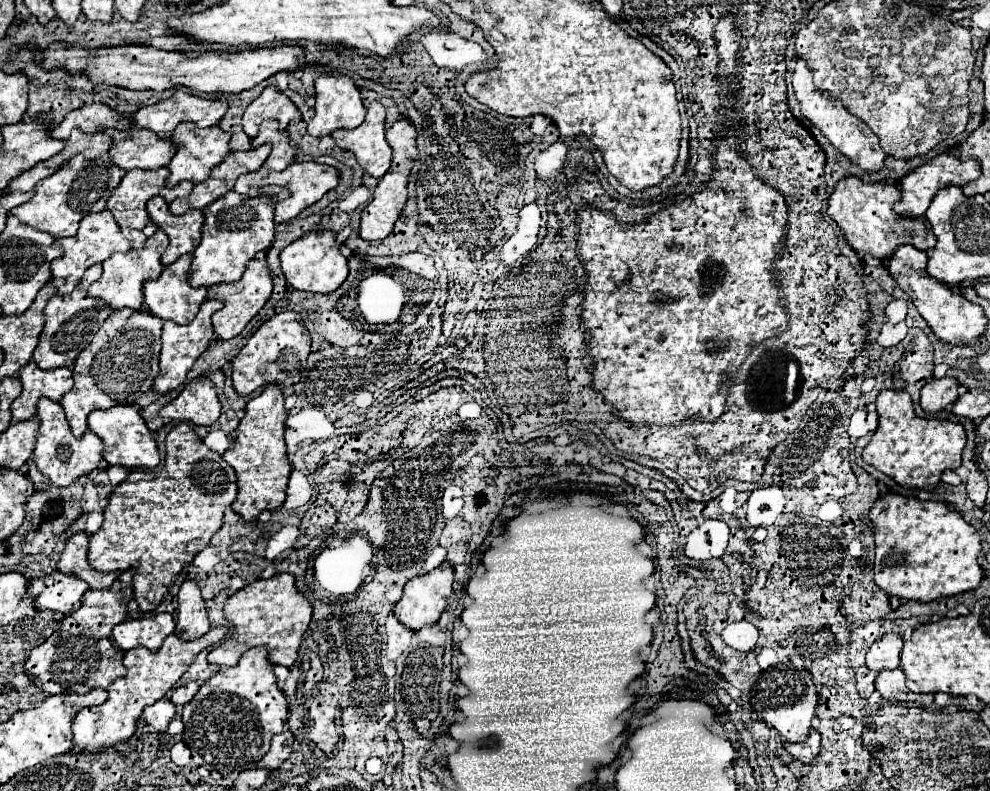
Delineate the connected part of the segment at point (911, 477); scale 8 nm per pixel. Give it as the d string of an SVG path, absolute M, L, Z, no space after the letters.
M882 390L876 398L876 410L880 424L870 444L864 448L862 458L894 478L900 486L932 490L940 482L944 470L956 470L960 466L960 456L966 446L962 424L938 418L918 418L912 400L904 390Z

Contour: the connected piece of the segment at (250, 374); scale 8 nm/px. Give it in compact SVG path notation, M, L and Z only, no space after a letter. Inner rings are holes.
M284 310L276 316L272 316L268 322L264 322L254 332L254 336L248 340L248 344L240 350L240 354L234 358L234 362L232 362L234 364L234 368L232 368L234 390L240 396L246 396L246 394L254 392L256 388L268 386L268 384L292 386L298 380L300 372L304 370L308 354L310 354L310 334L304 328L302 314ZM292 376L294 376L294 380L292 380Z

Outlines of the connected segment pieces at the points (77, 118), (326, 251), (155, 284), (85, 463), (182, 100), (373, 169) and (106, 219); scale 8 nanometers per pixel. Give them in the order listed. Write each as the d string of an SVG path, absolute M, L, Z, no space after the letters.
M90 104L90 106L82 106L74 112L70 112L62 124L58 124L52 130L52 138L56 140L66 140L70 136L70 132L78 128L82 132L102 132L106 128L114 128L114 130L130 130L132 124L126 116L120 116L118 112L114 112L110 106L106 104Z
M308 232L302 238L294 240L282 250L280 268L290 288L304 292L320 292L320 294L334 292L348 276L348 262L340 254L340 246L336 242L334 232Z
M190 254L182 256L174 264L166 266L158 280L148 280L144 284L144 304L150 310L150 314L154 314L162 320L172 320L176 324L186 324L186 322L194 320L194 316L198 314L200 304L206 300L206 288L192 288L188 284L190 262L192 262Z
M50 398L38 400L36 418L40 420L36 448L32 452L32 458L38 466L38 470L54 484L54 486L70 486L74 480L88 476L92 470L96 470L102 462L102 440L94 432L86 432L82 440L74 438L68 426L68 420L64 416L64 410L58 402L52 402Z
M178 90L174 96L154 104L142 106L134 112L132 122L138 130L148 128L162 138L168 138L180 122L194 122L202 128L214 126L226 114L226 100L206 100Z
M372 102L366 120L354 130L332 132L336 146L356 156L358 164L374 178L382 178L392 162L392 150L384 138L386 110L380 102Z
M102 210L98 214L88 214L82 218L80 222L80 228L78 228L78 234L72 236L72 238L62 238L60 246L64 248L64 254L60 258L54 260L52 264L52 278L62 278L66 284L60 286L58 290L58 296L64 296L64 294L70 294L78 282L82 280L86 268L90 268L92 264L100 264L104 262L106 258L110 258L110 254L114 252L128 252L132 246L130 246L130 240L126 240L112 216L110 210Z

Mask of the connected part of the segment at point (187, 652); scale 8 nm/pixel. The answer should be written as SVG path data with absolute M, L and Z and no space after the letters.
M212 628L208 634L200 636L198 640L190 640L190 642L180 640L174 634L170 634L158 652L150 652L146 648L128 650L124 656L124 666L126 666L128 674L124 678L118 678L108 688L108 700L100 706L90 706L90 708L84 708L82 712L76 714L76 718L72 722L74 750L100 754L108 748L114 748L122 742L128 742L132 738L132 734L136 732L136 722L138 722L142 710L146 706L154 704L156 700L164 698L166 692L188 670L194 656L198 652L202 652L204 648L218 644L224 638L224 634L226 634L226 628Z

